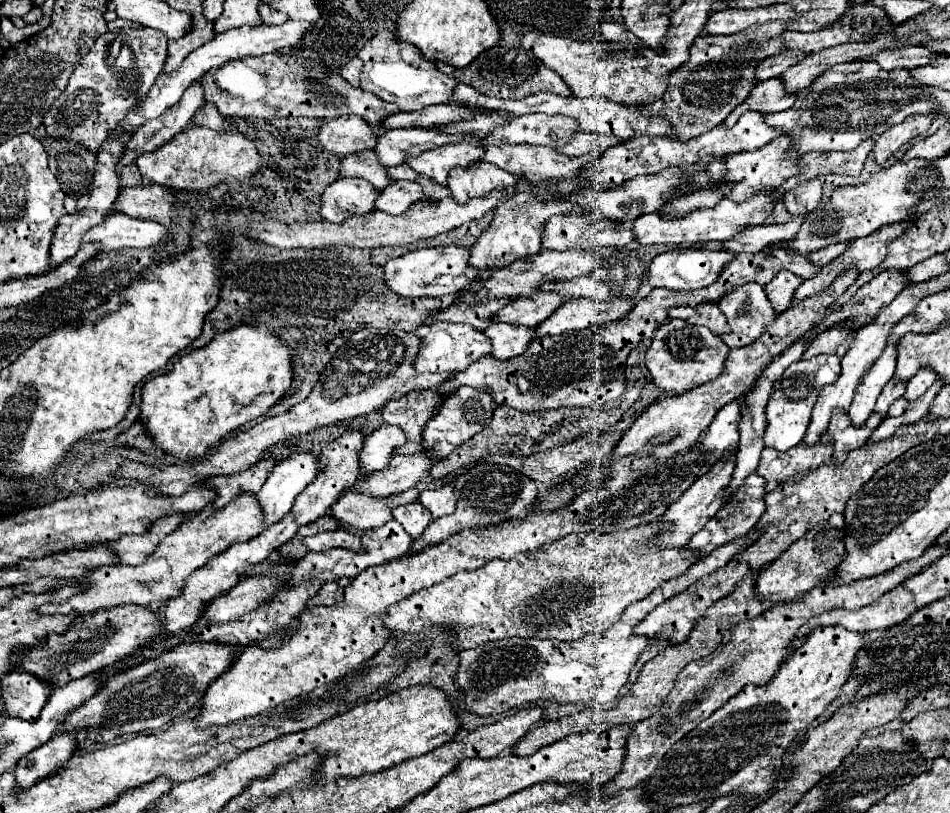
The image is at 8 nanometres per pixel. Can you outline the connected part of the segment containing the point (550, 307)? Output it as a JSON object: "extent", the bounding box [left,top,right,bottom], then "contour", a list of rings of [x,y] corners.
{"extent":[497,292,571,326],"contour":[[[535,292],[531,298],[517,298],[515,302],[507,304],[497,316],[497,322],[511,322],[523,326],[539,326],[545,318],[549,318],[559,306],[569,302],[571,298],[553,294],[553,292]]]}

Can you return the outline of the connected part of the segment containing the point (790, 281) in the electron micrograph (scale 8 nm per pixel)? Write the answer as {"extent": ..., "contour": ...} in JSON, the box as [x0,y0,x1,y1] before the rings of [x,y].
{"extent":[765,270,803,312],"contour":[[[783,270],[783,272],[777,272],[769,284],[765,284],[767,298],[775,312],[785,312],[789,308],[789,302],[793,298],[795,290],[801,286],[801,282],[803,280],[799,276],[795,276],[789,270]]]}

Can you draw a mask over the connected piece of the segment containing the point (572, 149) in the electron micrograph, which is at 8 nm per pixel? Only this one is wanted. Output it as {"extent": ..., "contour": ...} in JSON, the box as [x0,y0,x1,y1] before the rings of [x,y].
{"extent":[559,132,619,156],"contour":[[[579,132],[573,136],[569,144],[559,148],[565,156],[583,156],[589,152],[603,154],[607,148],[613,148],[619,144],[619,138],[615,136],[603,136],[603,134],[591,134],[591,132]]]}

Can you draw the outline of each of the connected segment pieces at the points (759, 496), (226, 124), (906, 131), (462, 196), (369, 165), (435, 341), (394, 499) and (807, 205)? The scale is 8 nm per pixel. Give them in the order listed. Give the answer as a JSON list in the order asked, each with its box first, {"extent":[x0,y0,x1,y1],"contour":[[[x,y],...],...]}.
[{"extent":[687,474,765,560],"contour":[[[751,474],[751,478],[747,478],[747,482],[743,482],[743,490],[739,490],[739,494],[735,494],[735,502],[731,502],[731,506],[723,506],[723,510],[719,510],[707,524],[703,530],[699,530],[687,544],[687,548],[691,552],[697,552],[697,560],[707,558],[713,550],[717,550],[719,546],[725,546],[729,542],[733,542],[739,536],[745,536],[761,518],[761,514],[765,512],[765,504],[763,504],[763,496],[765,496],[765,480],[757,474]]]},{"extent":[191,102,235,132],"contour":[[[205,102],[191,118],[191,126],[203,126],[217,132],[229,132],[235,130],[235,122],[231,116],[219,114],[219,110],[213,106],[213,102]]]},{"extent":[873,114,933,168],"contour":[[[933,114],[929,116],[921,116],[919,118],[907,118],[907,122],[901,122],[899,126],[893,126],[891,130],[883,132],[881,136],[877,136],[873,154],[875,154],[875,162],[883,168],[887,164],[887,160],[901,148],[901,146],[909,140],[915,140],[917,136],[925,134],[927,128],[933,122]]]},{"extent":[449,160,515,202],"contour":[[[477,160],[465,168],[455,168],[449,174],[449,190],[457,202],[467,202],[467,198],[487,196],[491,190],[507,190],[515,186],[513,174],[499,170],[499,166]]]},{"extent":[339,150,391,190],"contour":[[[371,150],[353,152],[341,158],[339,168],[341,178],[365,178],[369,184],[375,186],[375,190],[383,190],[391,184],[391,180],[385,174],[385,166],[379,166],[379,160]]]},{"extent":[415,322,491,372],"contour":[[[433,322],[427,336],[423,336],[423,346],[415,362],[417,372],[445,372],[445,370],[467,370],[475,360],[491,354],[491,338],[485,332],[475,330],[469,324],[455,322]]]},{"extent":[329,478,451,532],"contour":[[[451,478],[427,480],[427,482],[421,482],[417,488],[387,496],[387,498],[373,498],[367,494],[347,490],[339,496],[339,500],[333,504],[329,514],[347,532],[371,530],[371,528],[377,528],[377,526],[383,526],[385,522],[389,522],[393,518],[391,516],[393,508],[397,508],[401,504],[415,502],[419,498],[419,490],[425,490],[427,486],[441,486],[443,482],[449,482],[449,480]]]},{"extent":[783,180,821,216],"contour":[[[819,180],[799,184],[797,188],[789,190],[783,200],[785,200],[785,206],[791,216],[809,214],[821,202],[821,184],[819,184]]]}]

